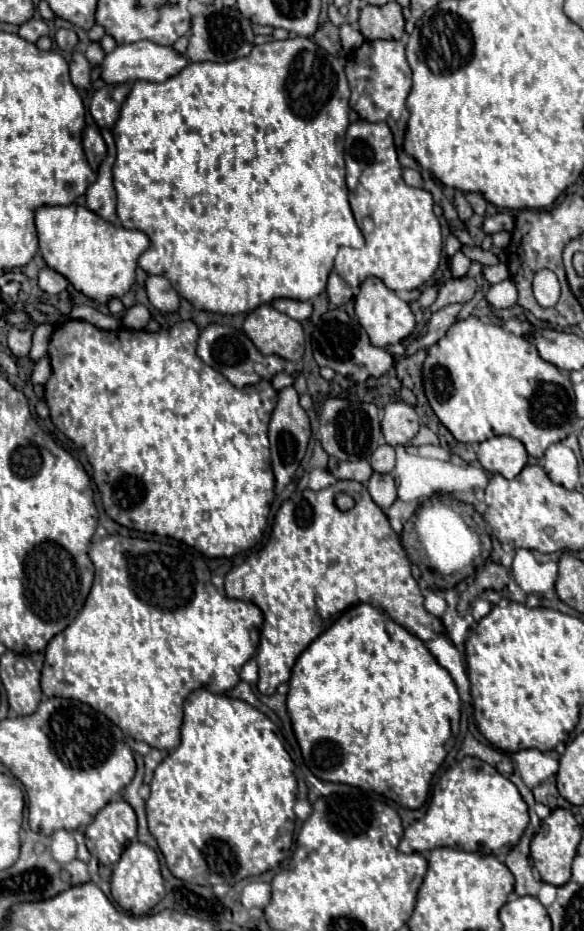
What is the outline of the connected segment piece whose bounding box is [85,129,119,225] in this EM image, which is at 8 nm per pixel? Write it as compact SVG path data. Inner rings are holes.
M101 129L102 137L107 145L107 159L101 163L99 173L97 173L97 181L87 189L85 197L87 197L87 207L93 213L99 213L99 217L103 217L105 221L119 225L117 213L115 213L115 187L111 181L111 167L115 163L116 147L113 134L108 129Z

